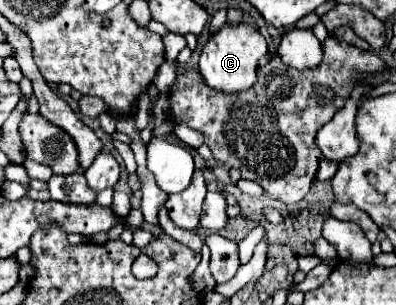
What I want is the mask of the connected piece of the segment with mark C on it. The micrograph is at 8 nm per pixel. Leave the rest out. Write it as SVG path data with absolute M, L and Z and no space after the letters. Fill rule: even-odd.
M223 25L219 33L209 37L207 45L203 47L199 71L203 75L205 85L225 93L241 93L251 89L257 83L257 69L267 63L269 49L263 35L251 25Z

